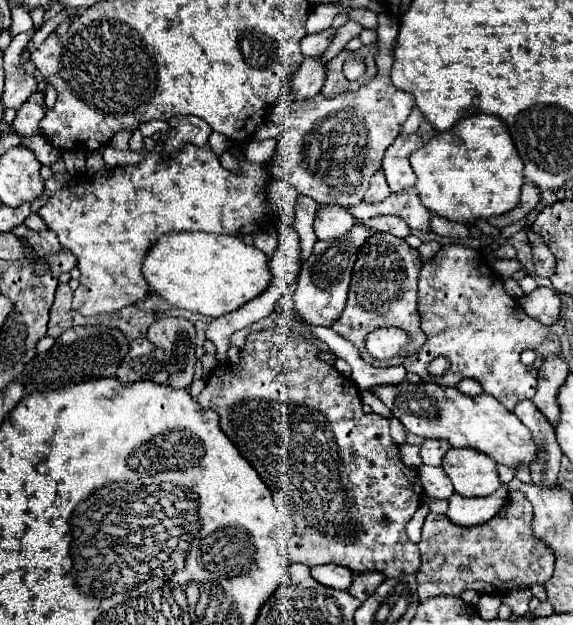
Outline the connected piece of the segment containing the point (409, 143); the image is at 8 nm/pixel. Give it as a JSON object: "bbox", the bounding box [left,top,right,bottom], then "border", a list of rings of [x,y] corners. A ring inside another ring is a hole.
{"bbox":[382,133,424,191],"border":[[[418,133],[410,135],[398,135],[396,141],[386,149],[382,171],[386,175],[386,181],[390,185],[390,191],[404,191],[408,187],[414,187],[416,175],[410,167],[410,153],[420,149],[424,145],[422,137]]]}

